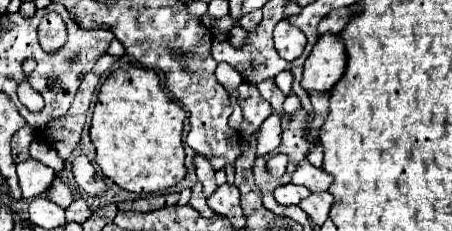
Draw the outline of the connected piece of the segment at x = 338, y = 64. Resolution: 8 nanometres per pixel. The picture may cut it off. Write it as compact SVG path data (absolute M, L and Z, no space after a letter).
M323 33L303 69L303 89L307 91L331 91L343 77L347 65L345 45L339 35Z

